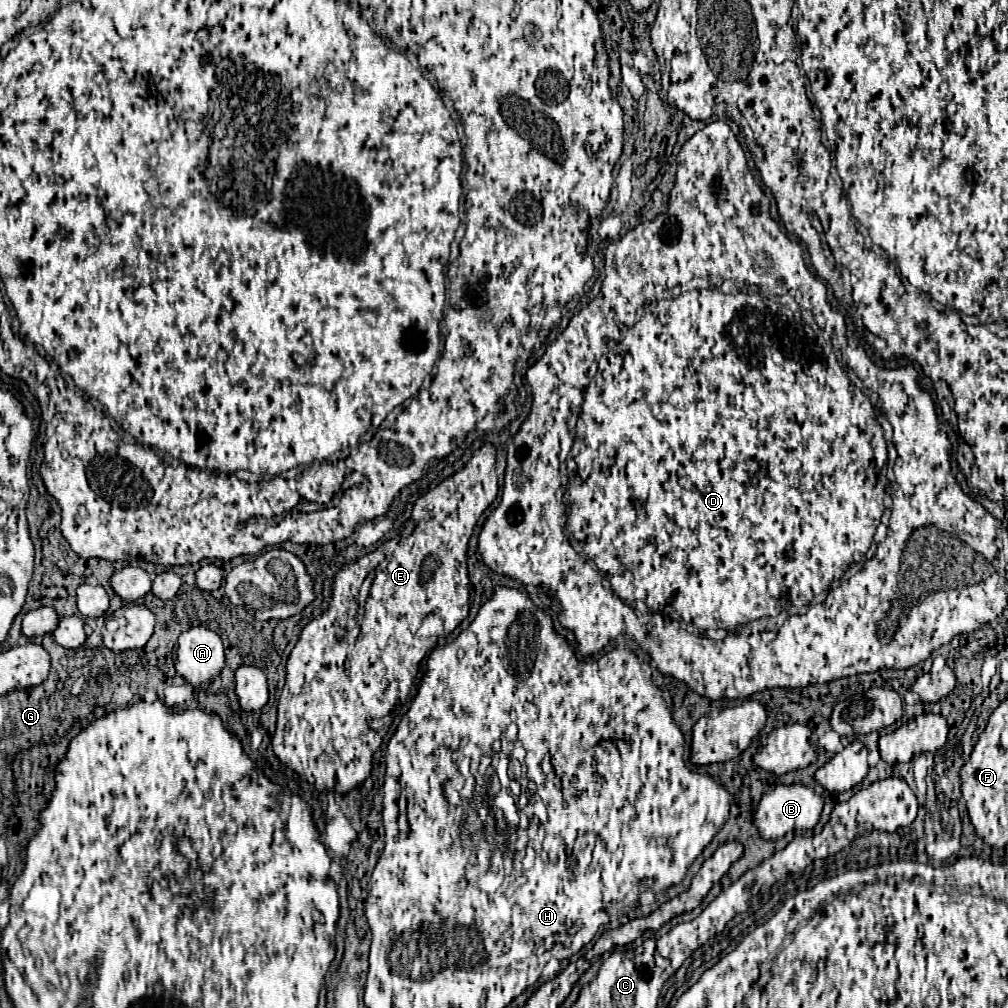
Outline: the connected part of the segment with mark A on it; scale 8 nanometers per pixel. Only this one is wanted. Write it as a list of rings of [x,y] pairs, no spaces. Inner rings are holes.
[[[199,624],[181,632],[175,650],[175,668],[191,684],[219,676],[225,662],[223,642],[217,632]]]

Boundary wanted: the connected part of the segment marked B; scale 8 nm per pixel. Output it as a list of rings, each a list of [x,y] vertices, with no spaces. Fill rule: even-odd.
[[[777,784],[773,792],[763,794],[755,810],[755,824],[765,840],[777,840],[791,830],[813,830],[821,818],[823,806],[825,798],[805,784],[791,784],[791,786]]]

